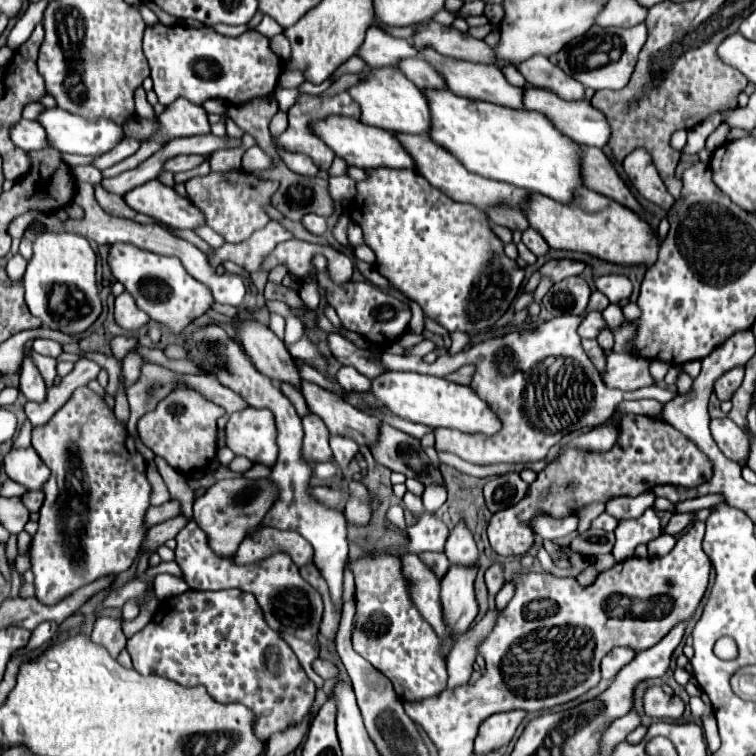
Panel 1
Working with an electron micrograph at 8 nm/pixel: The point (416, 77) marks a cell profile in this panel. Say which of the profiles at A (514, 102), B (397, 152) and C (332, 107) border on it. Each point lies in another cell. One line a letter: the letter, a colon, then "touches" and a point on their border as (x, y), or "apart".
A: touches (435, 69)
B: apart
C: apart

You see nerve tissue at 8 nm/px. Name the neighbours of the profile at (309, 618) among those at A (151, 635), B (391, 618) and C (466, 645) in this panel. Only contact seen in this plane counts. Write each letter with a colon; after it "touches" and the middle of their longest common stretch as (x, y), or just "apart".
A: touches (267, 624)
B: apart
C: apart

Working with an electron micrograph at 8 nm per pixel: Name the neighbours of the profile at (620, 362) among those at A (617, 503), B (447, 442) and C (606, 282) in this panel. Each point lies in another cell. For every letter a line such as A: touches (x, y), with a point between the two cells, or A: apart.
A: apart
B: touches (621, 389)
C: apart

